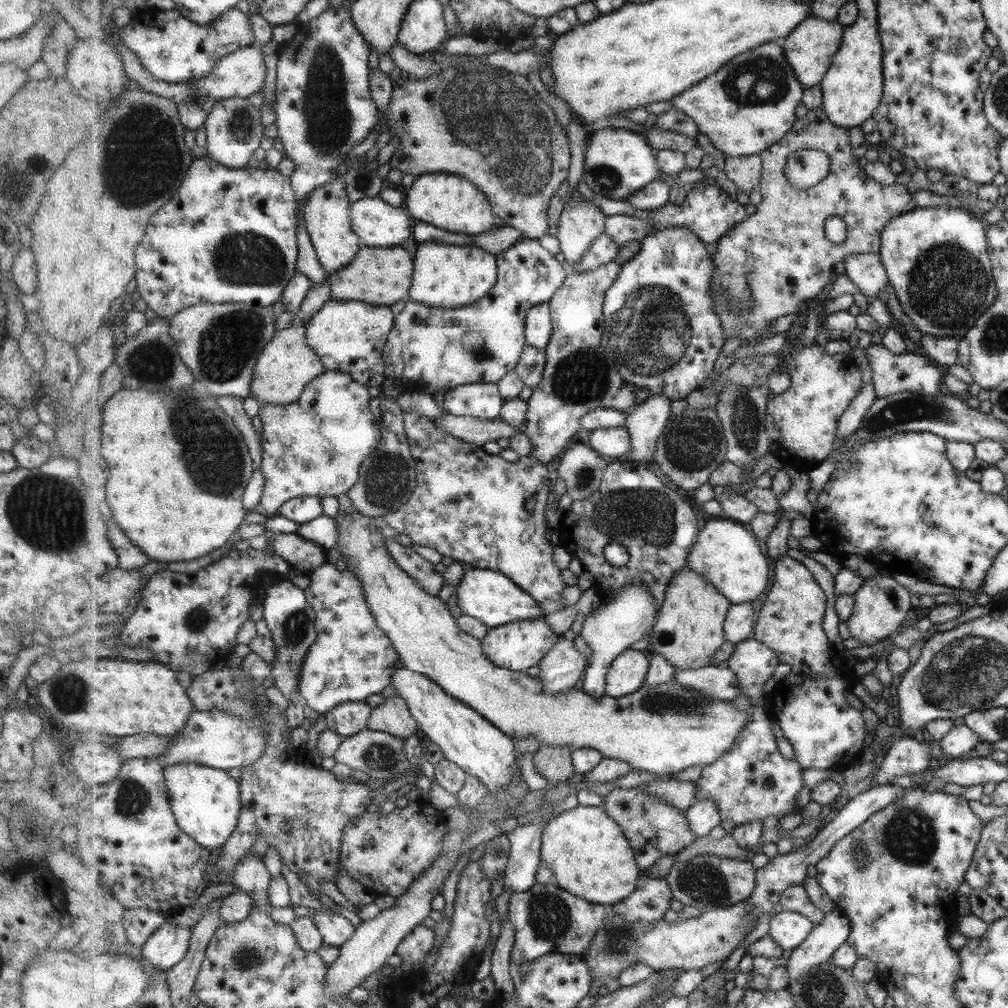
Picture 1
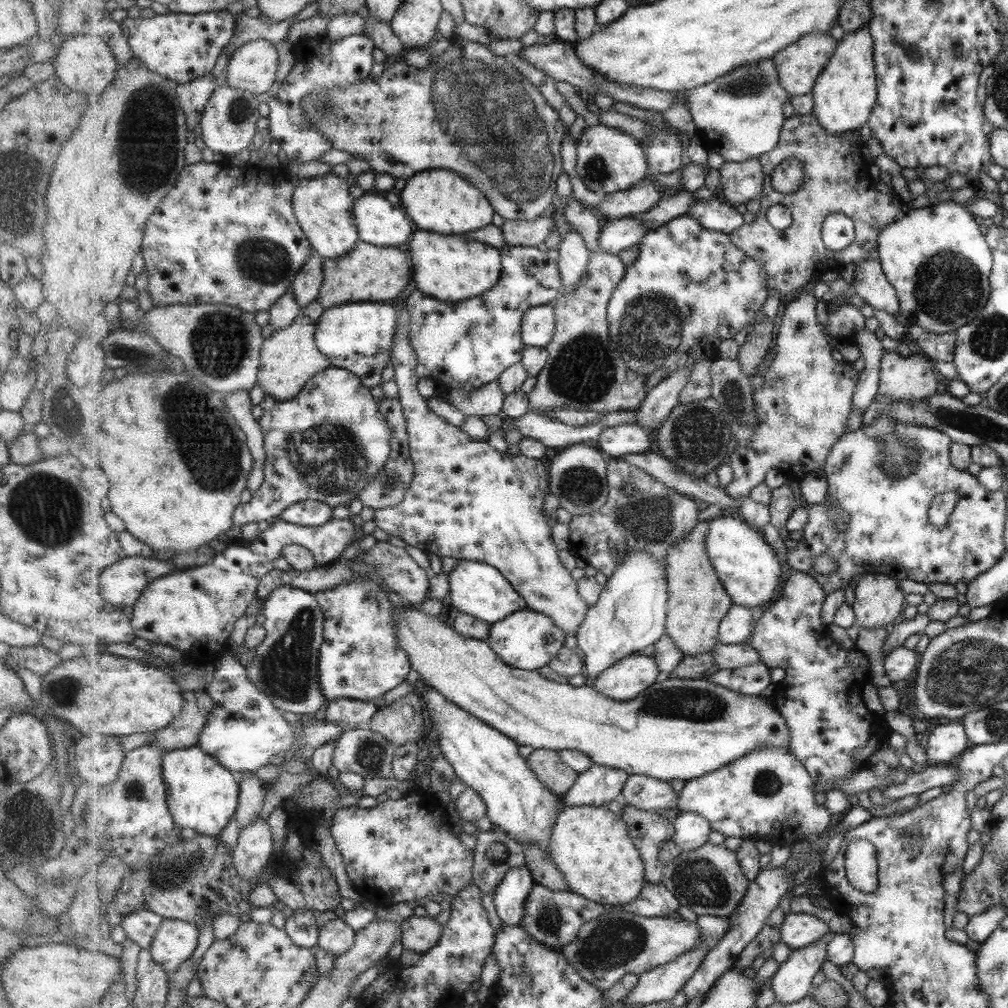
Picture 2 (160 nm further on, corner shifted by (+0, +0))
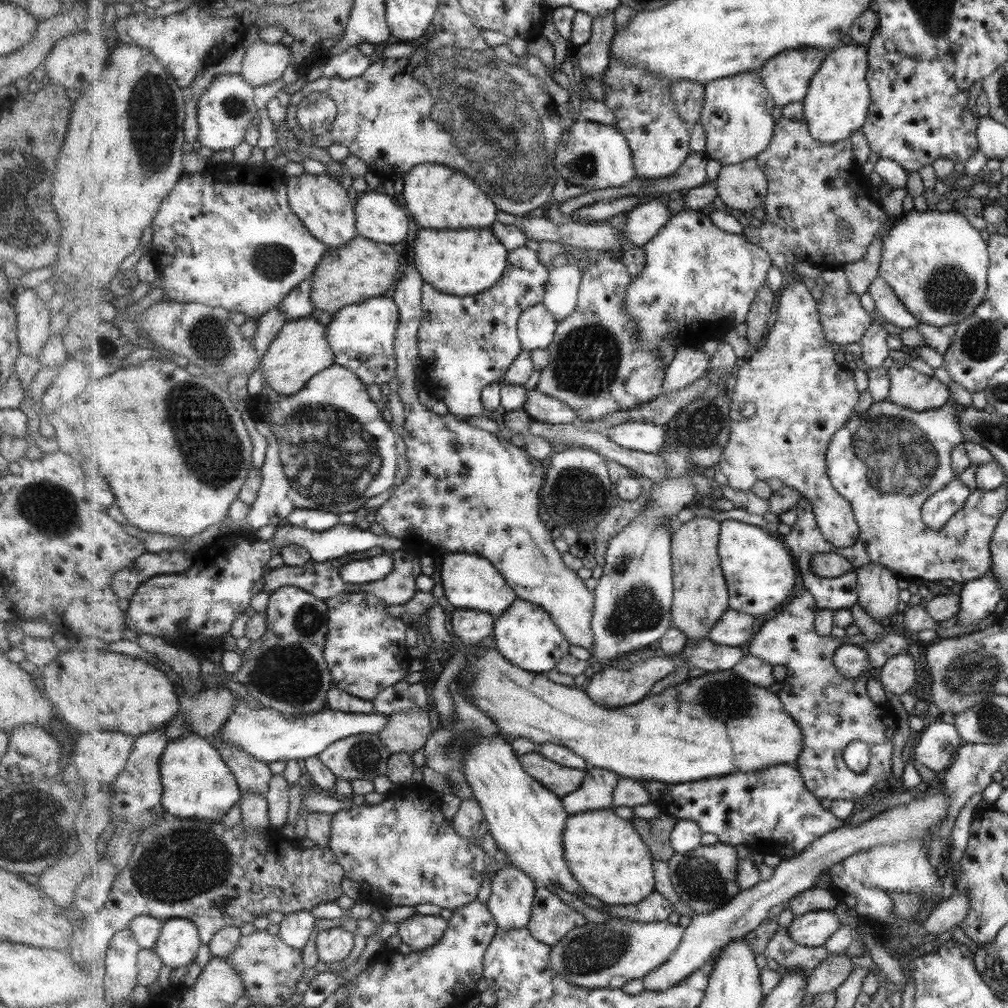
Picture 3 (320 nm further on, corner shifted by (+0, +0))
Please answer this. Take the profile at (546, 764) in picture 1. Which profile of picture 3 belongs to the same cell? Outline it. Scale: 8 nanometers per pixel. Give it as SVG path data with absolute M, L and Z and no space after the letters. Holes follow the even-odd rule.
M537 750L520 756L521 765L529 775L544 783L549 790L564 799L568 794L579 790L584 785L586 770L577 770L561 766L545 758Z

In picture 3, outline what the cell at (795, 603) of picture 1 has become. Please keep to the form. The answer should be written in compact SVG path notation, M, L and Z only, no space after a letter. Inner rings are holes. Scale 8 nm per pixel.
M802 586L802 593L798 593L798 597L791 600L789 606L786 606L785 610L781 610L774 619L767 620L761 626L747 649L749 654L773 666L780 664L787 670L787 677L781 685L779 694L783 699L785 710L791 714L793 720L798 723L801 731L803 731L805 748L801 757L799 757L799 761L797 761L797 766L808 789L819 799L828 798L831 801L850 800L860 802L861 798L867 796L879 780L885 780L887 785L892 782L893 732L895 732L895 728L898 728L898 724L895 724L898 719L895 713L889 713L886 706L873 702L868 692L868 678L871 676L871 670L879 670L894 656L907 652L910 640L893 632L885 633L874 641L867 640L862 633L856 634L853 636L852 643L859 645L869 653L870 666L868 667L870 670L862 678L847 678L840 673L834 661L839 644L831 644L833 642L831 635L823 636L816 630L815 622L819 609L815 597L806 590L806 587ZM857 740L867 742L872 748L869 769L863 773L850 770L844 760L845 749L851 742Z

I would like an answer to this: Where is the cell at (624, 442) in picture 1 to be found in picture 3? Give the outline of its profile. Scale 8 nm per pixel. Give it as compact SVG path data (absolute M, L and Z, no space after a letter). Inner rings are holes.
M629 421L606 430L608 438L622 447L658 454L666 445L667 427L648 422Z

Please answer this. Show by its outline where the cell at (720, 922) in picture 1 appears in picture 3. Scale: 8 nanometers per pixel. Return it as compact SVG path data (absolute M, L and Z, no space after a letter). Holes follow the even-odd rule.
M611 917L609 922L585 926L569 931L550 954L550 966L565 981L585 988L617 990L627 982L645 979L653 970L663 966L679 948L686 928L671 922L637 922L628 918Z

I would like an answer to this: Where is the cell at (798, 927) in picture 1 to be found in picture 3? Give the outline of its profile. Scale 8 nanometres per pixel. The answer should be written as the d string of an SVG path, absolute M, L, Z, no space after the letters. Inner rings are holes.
M833 909L813 911L801 918L796 918L789 926L792 937L802 945L819 947L842 927Z

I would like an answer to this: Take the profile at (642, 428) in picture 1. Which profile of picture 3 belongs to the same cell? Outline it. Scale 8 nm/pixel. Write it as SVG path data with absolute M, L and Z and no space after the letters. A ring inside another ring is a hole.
M684 346L676 352L677 356L667 368L663 395L683 390L711 368L711 357L705 352L690 351L690 348Z

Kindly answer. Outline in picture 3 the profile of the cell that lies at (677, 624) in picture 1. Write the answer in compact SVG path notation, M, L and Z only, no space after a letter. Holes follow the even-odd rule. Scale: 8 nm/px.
M716 516L695 517L683 525L677 526L672 535L672 559L674 568L674 610L672 613L672 626L680 628L688 634L689 643L698 643L707 639L709 631L715 623L730 609L729 585L724 573L720 557L720 540L722 533L722 521Z

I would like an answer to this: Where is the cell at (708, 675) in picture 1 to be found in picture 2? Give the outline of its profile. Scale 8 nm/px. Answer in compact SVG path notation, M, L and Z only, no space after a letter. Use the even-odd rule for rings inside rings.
M763 662L736 669L719 669L705 678L711 679L721 686L729 687L729 690L749 696L761 696L761 692L772 683L771 669Z

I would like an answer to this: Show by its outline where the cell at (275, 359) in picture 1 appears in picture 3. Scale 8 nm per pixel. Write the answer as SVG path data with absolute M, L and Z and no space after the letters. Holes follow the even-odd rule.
M313 315L287 321L263 359L265 380L278 393L299 393L316 374L336 365L336 354L331 345L328 341L328 325L322 324Z

